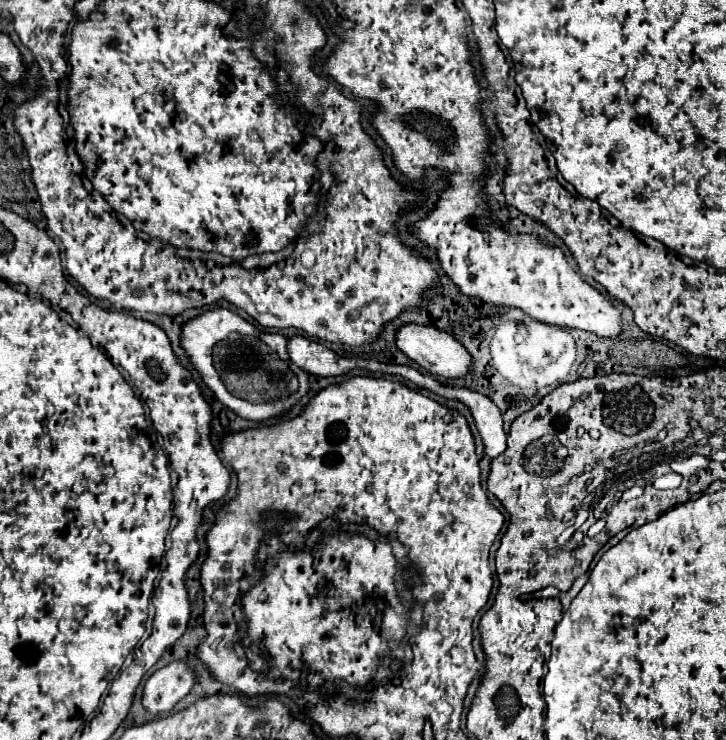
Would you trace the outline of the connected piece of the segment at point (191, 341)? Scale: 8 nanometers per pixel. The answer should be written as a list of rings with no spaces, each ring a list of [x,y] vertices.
[[[212,308],[184,322],[180,346],[214,396],[246,420],[260,422],[278,416],[310,388],[308,374],[290,362],[282,334],[262,332],[228,308]]]

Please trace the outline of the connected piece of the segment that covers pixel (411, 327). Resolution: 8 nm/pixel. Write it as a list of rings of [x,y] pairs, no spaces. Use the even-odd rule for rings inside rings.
[[[404,324],[402,328],[398,328],[396,332],[396,346],[402,350],[404,356],[408,356],[410,360],[414,360],[416,364],[420,364],[424,370],[444,376],[444,378],[460,378],[470,370],[470,354],[466,352],[466,348],[452,338],[450,334],[434,328],[434,326],[420,326],[420,324]]]

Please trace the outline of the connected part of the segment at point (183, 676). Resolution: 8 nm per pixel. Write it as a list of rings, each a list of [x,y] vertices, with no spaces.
[[[172,662],[158,672],[154,672],[142,692],[142,706],[150,714],[170,712],[176,702],[180,702],[194,684],[194,672],[186,662]]]

